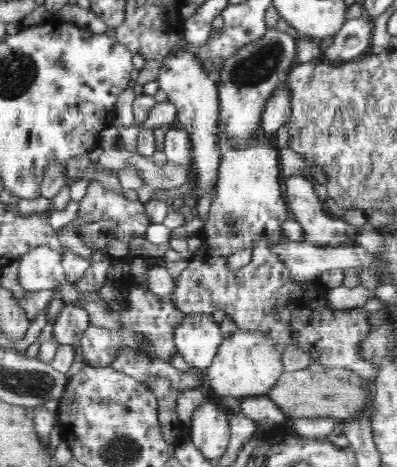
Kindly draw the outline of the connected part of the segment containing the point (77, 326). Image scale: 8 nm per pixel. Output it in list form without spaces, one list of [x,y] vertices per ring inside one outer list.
[[[67,303],[59,312],[53,322],[53,326],[54,337],[60,345],[76,345],[75,363],[65,373],[67,377],[74,376],[75,372],[80,372],[82,368],[86,367],[83,362],[83,356],[81,356],[81,340],[82,335],[90,326],[88,313],[82,307],[78,307],[78,305]]]

